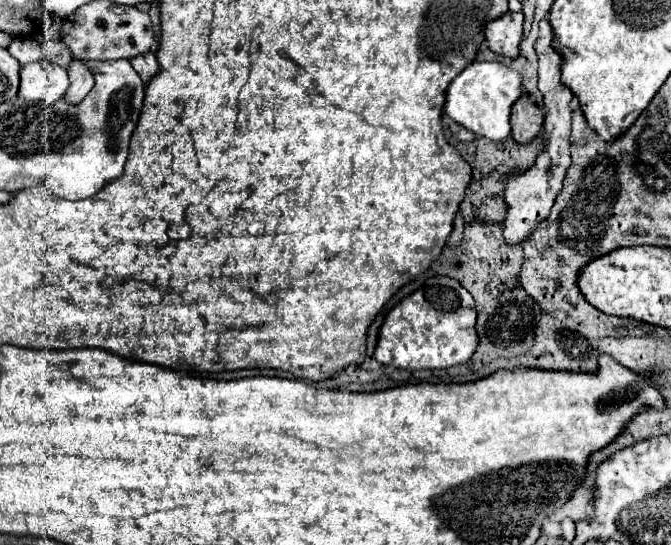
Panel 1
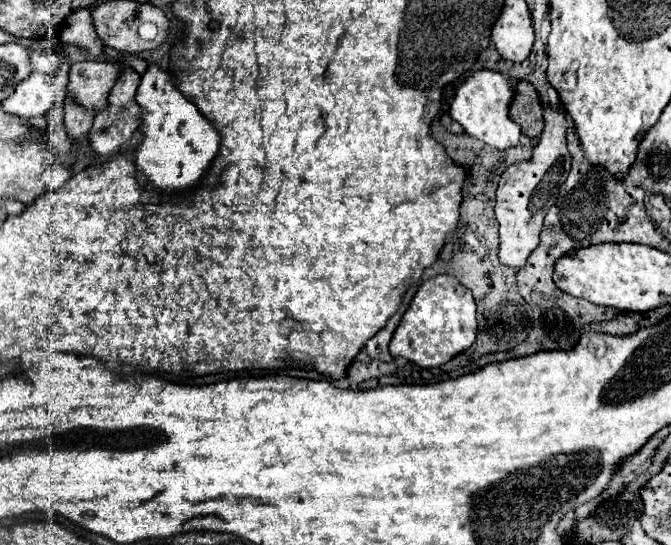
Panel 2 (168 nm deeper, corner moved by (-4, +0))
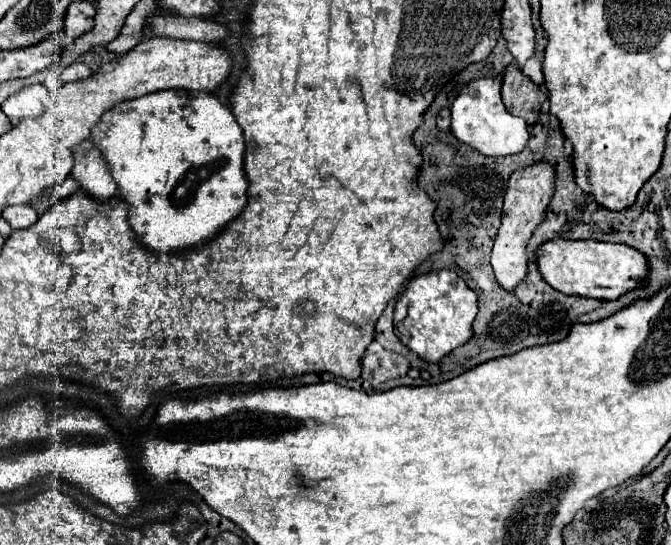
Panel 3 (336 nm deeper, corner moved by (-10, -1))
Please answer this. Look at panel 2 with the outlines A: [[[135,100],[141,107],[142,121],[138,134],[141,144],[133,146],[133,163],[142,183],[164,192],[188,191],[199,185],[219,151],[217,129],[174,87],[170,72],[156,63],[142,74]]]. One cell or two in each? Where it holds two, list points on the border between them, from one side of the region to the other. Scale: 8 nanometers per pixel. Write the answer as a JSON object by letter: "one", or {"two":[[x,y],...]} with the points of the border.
{"A":"one"}

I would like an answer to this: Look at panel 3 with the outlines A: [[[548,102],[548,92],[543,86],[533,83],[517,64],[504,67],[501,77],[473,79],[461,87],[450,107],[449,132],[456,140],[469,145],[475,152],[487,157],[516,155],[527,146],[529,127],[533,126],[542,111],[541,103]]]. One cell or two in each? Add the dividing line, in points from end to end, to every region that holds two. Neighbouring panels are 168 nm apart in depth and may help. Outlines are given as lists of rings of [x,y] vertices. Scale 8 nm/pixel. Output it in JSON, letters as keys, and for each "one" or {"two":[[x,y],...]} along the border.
{"A":{"two":[[501,77],[500,95],[504,107],[513,115],[521,117],[529,126]]}}

